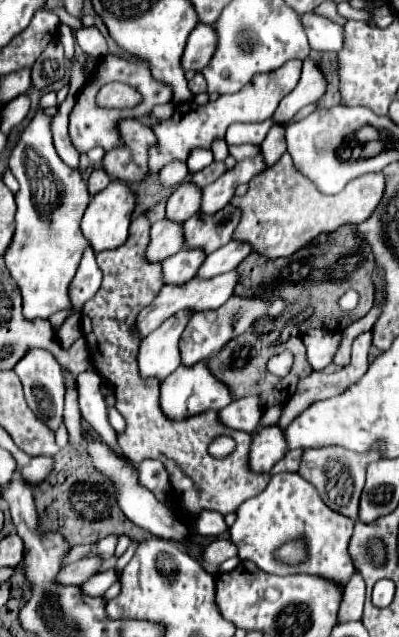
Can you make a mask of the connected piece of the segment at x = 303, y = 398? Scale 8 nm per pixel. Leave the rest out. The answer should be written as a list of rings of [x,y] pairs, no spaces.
[[[365,332],[353,342],[349,366],[345,366],[337,372],[331,372],[331,374],[311,372],[309,376],[301,378],[297,392],[285,404],[281,418],[277,420],[277,426],[281,430],[285,430],[293,422],[293,418],[305,410],[305,406],[311,406],[313,402],[331,398],[333,394],[341,394],[347,386],[357,382],[361,378],[361,374],[367,372],[367,366],[369,366],[367,352],[369,352],[369,348],[371,348],[371,332]]]

